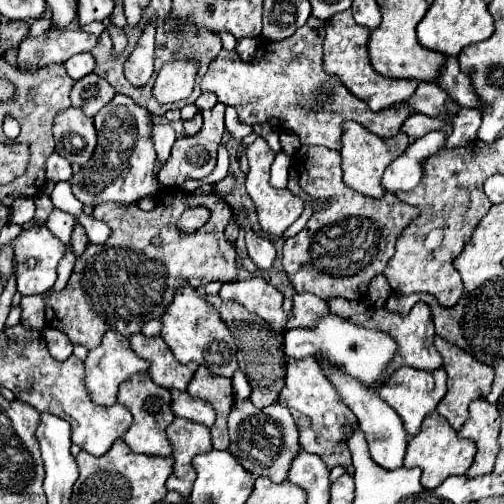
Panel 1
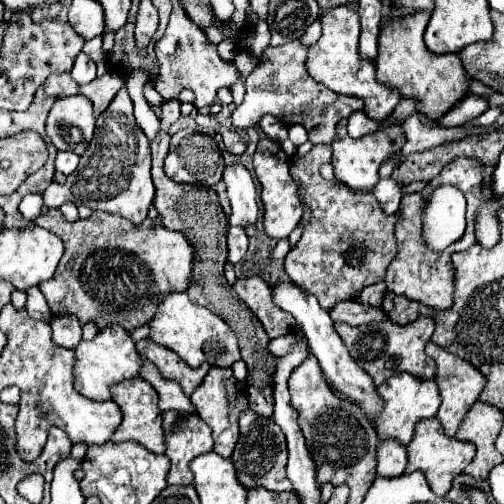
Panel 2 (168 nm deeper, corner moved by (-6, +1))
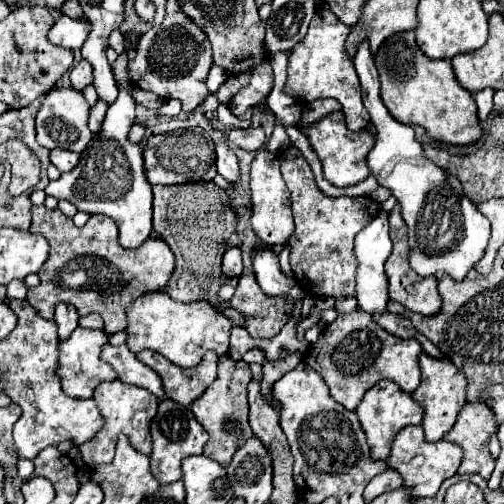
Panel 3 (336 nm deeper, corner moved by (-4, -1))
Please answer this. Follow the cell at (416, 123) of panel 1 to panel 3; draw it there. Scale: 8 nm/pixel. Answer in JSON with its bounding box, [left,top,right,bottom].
[476,88,494,122]

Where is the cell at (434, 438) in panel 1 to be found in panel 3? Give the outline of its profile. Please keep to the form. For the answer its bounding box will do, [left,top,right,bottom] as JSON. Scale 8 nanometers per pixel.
[386,426,462,498]

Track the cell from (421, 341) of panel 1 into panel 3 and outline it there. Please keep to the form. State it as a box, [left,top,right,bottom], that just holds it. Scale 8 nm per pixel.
[304,312,422,410]

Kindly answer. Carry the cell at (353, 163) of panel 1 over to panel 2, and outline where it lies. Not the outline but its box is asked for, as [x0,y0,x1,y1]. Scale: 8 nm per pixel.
[332,120,406,192]

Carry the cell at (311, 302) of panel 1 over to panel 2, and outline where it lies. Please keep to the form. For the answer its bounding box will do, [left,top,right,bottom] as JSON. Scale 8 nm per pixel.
[330,300,386,326]

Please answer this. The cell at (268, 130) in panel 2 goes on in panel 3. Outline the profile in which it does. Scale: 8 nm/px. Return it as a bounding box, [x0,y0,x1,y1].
[217,104,250,128]

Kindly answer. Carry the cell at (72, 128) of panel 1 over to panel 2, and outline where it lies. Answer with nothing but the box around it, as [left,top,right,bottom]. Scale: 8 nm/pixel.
[46,94,94,154]

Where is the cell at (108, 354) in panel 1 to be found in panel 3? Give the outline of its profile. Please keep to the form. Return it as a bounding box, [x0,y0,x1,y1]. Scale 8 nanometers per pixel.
[58,328,116,398]

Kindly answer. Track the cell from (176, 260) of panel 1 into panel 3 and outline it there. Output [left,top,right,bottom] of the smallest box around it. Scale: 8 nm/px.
[26,206,174,332]

